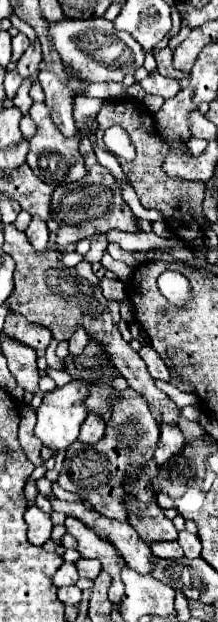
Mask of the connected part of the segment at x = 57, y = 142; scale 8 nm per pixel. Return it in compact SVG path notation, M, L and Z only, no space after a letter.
M35 102L29 110L31 120L37 124L37 132L35 136L29 140L31 150L27 154L27 164L31 166L31 170L35 170L35 174L47 182L49 186L57 188L61 184L69 184L69 182L77 182L87 174L87 166L83 156L79 154L79 144L81 144L81 136L75 134L71 138L65 138L59 128L53 124L51 116L49 116L49 108L45 106L45 102Z

